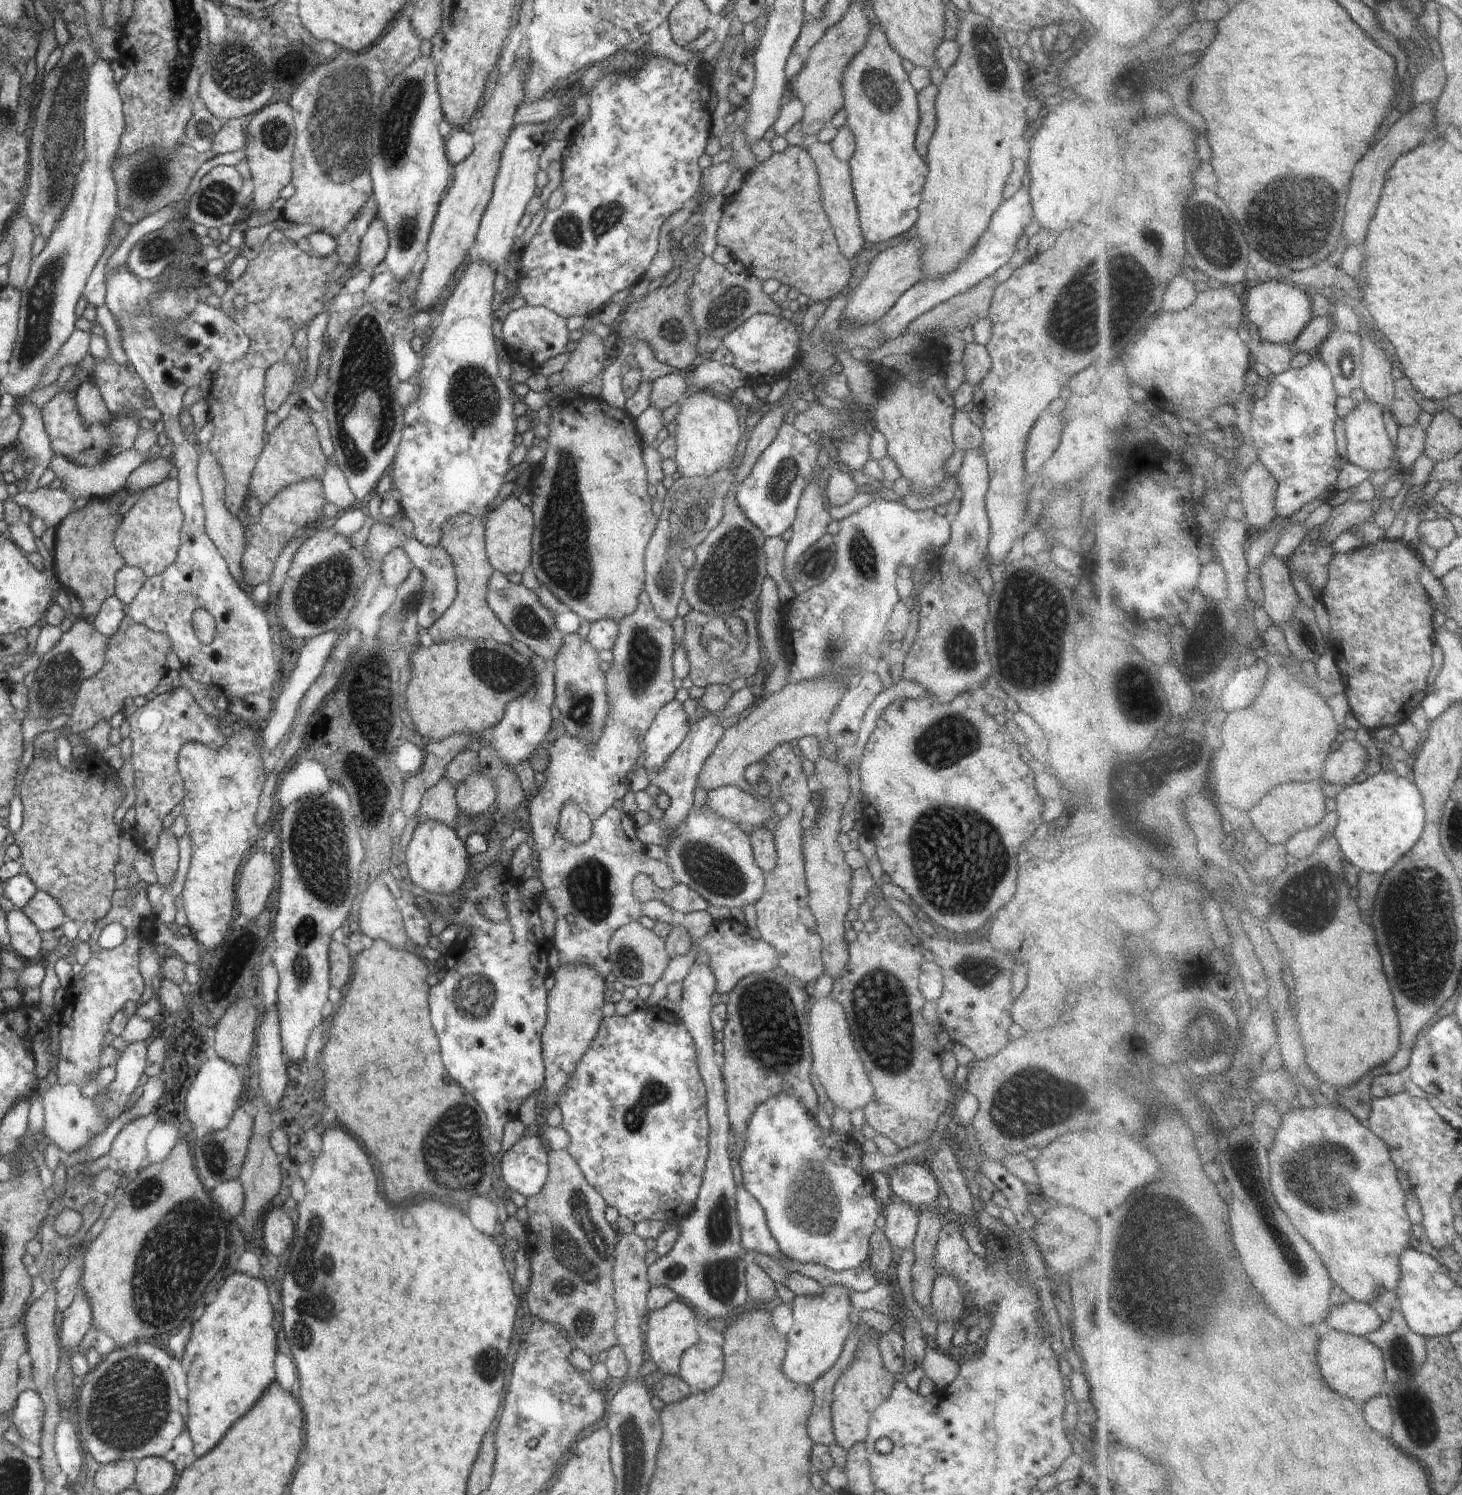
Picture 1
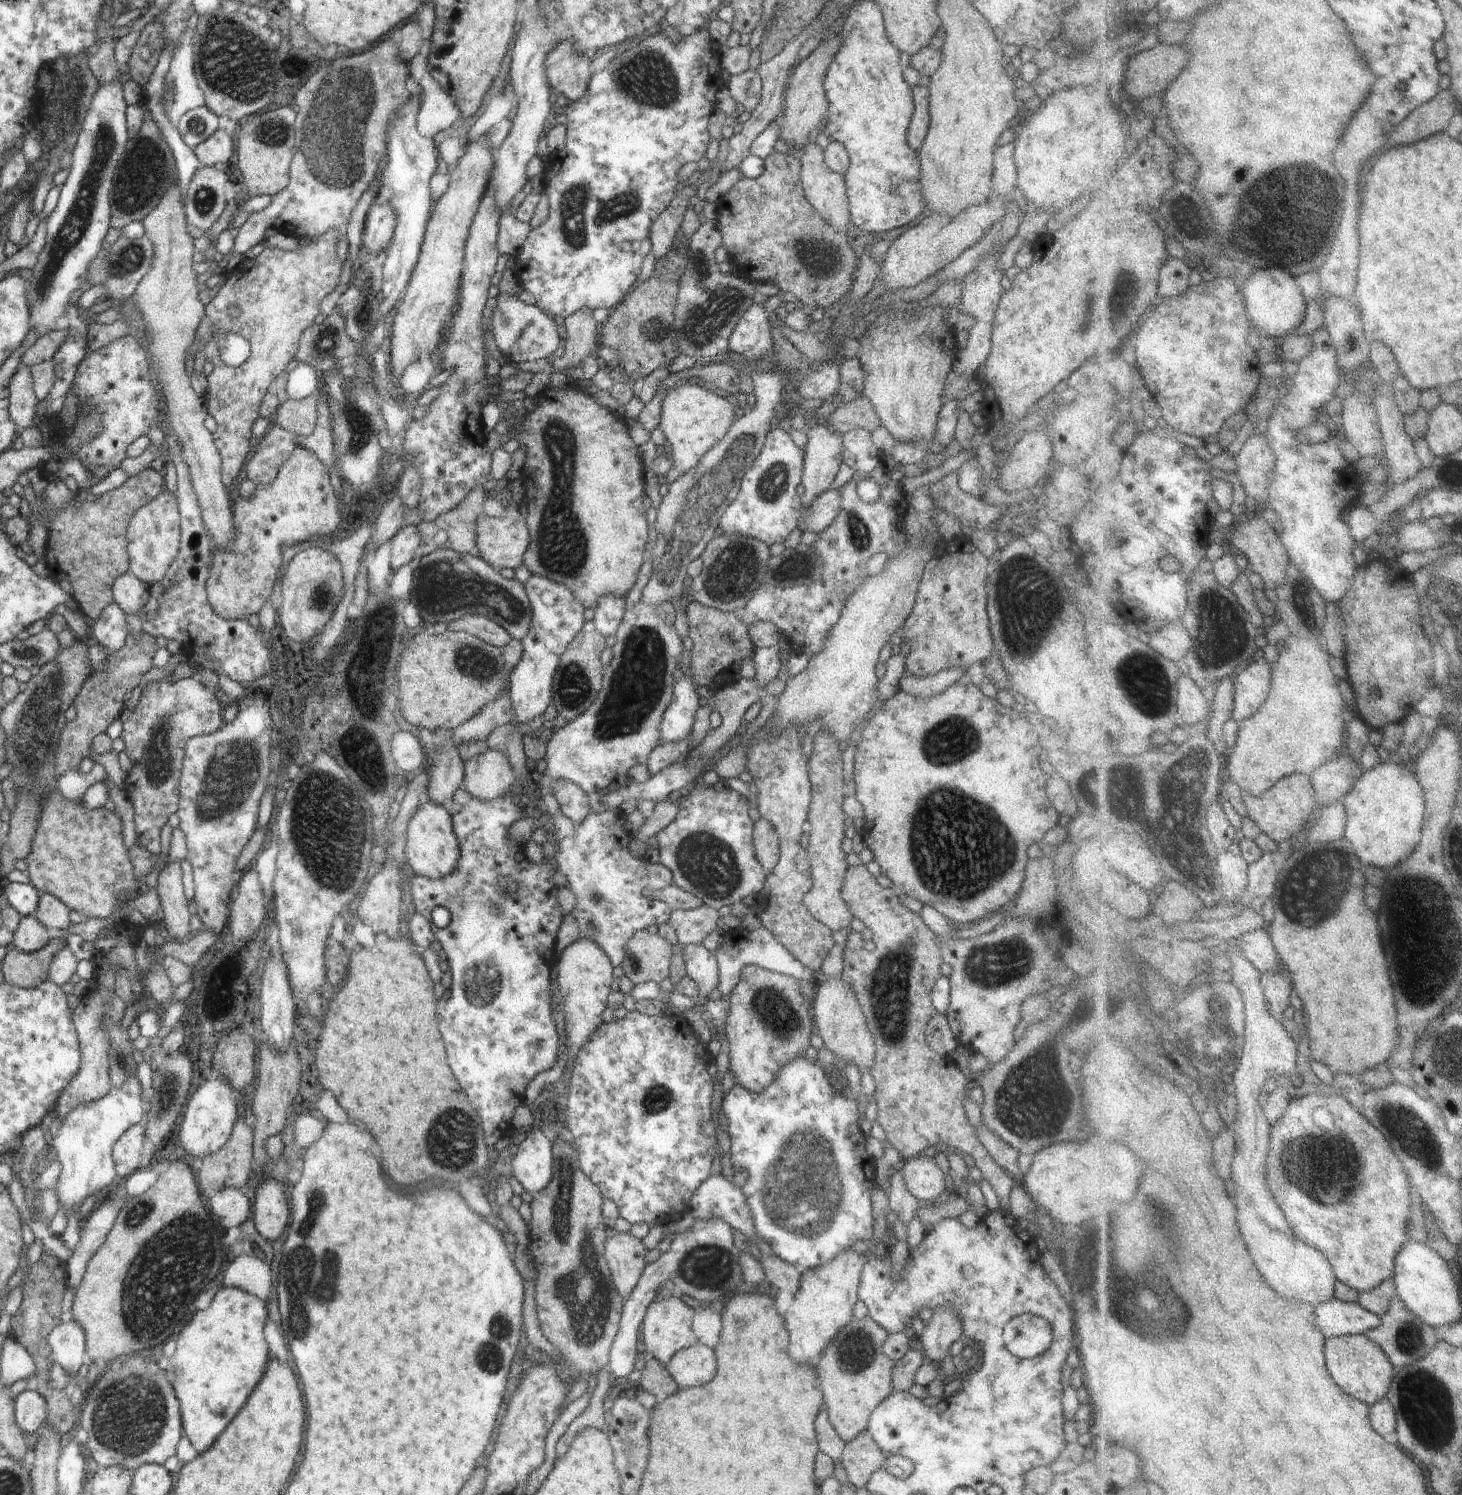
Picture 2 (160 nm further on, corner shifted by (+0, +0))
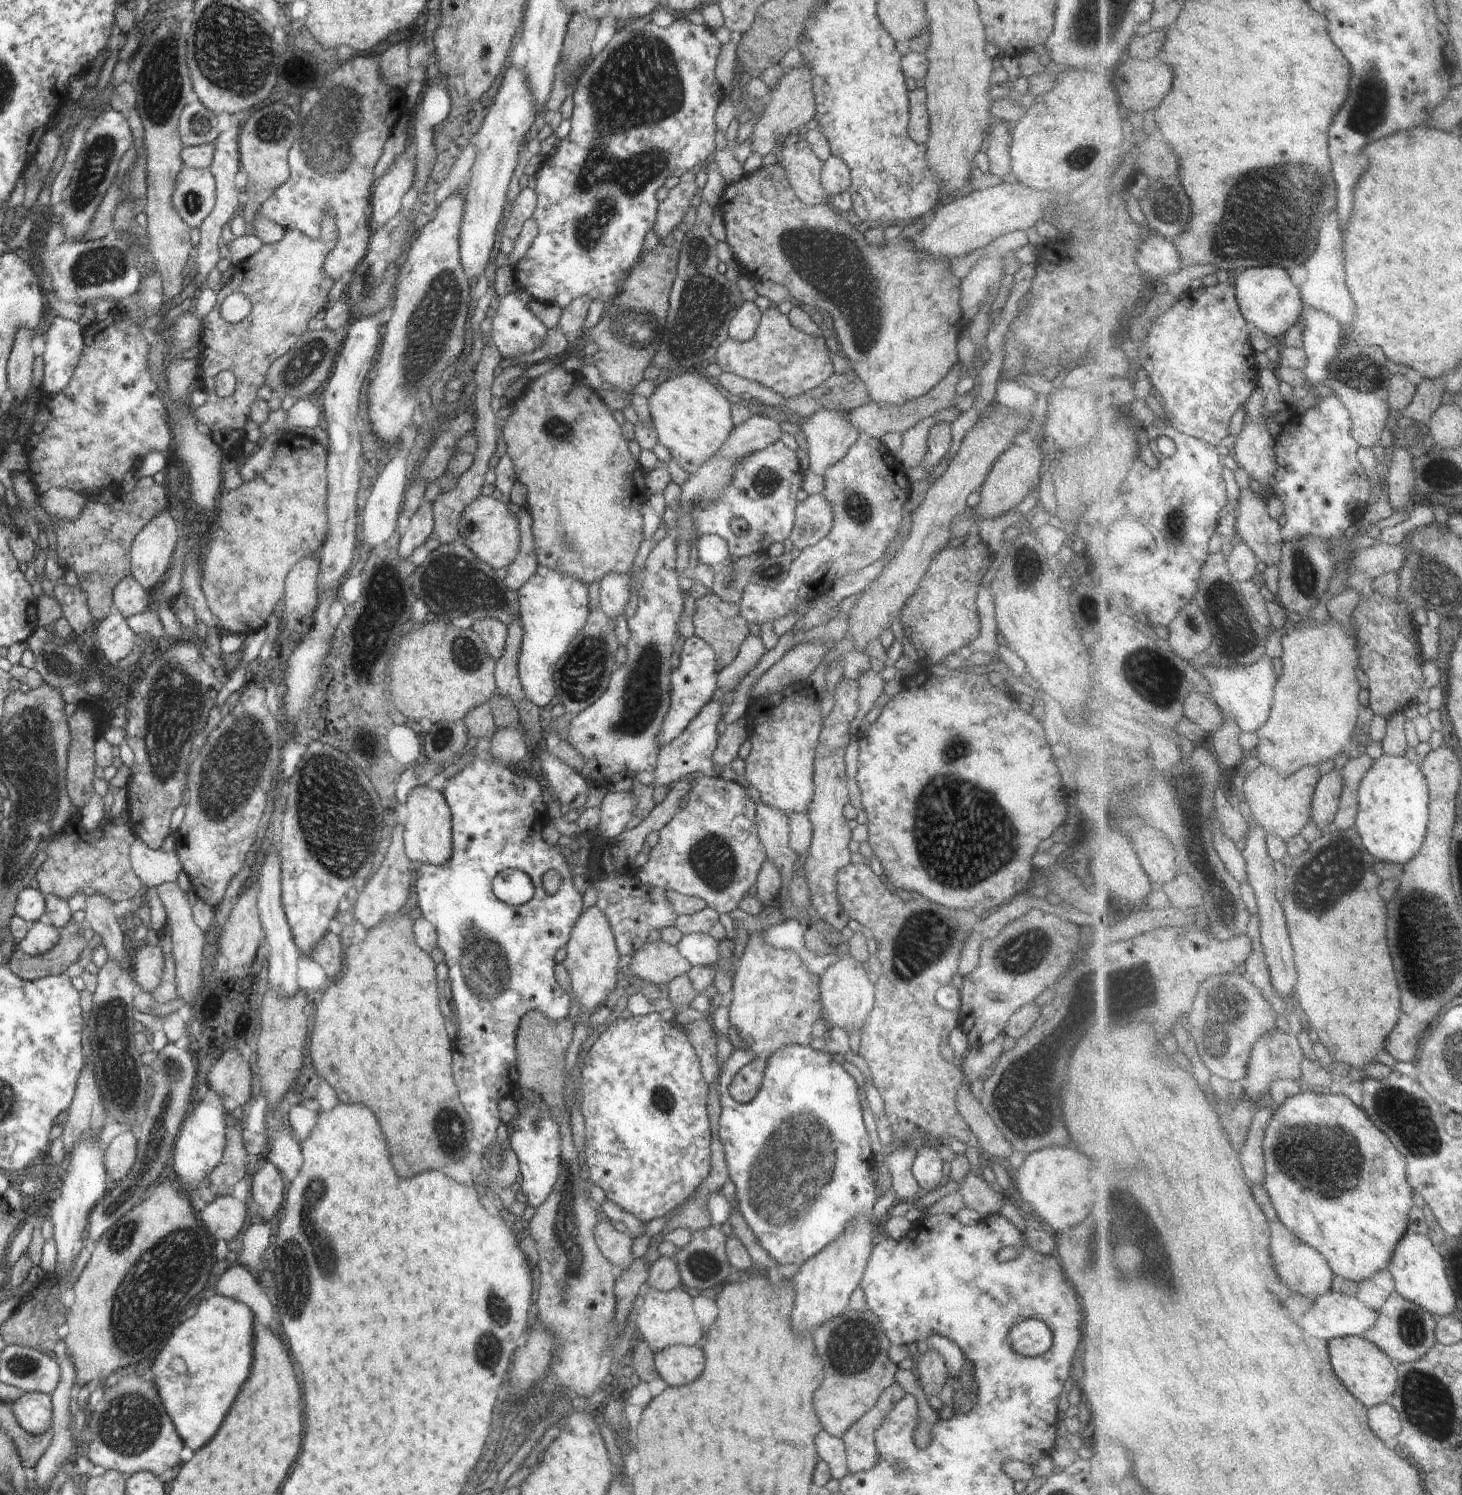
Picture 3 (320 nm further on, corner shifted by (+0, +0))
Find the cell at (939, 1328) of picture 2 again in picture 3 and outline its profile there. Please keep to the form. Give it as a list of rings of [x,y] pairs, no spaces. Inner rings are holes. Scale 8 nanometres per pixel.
[[[929,1348],[924,1354],[918,1354],[915,1359],[914,1370],[926,1398],[938,1397],[942,1386],[949,1380],[949,1372],[942,1357],[936,1349]]]

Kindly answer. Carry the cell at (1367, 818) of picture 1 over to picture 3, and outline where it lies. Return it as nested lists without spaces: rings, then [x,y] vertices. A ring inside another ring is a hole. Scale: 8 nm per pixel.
[[[1385,754],[1375,760],[1374,766],[1361,782],[1359,792],[1361,809],[1358,815],[1356,828],[1364,839],[1365,847],[1378,858],[1388,862],[1411,862],[1423,850],[1429,833],[1430,818],[1430,784],[1426,773],[1420,764],[1416,764],[1408,756],[1396,756]]]

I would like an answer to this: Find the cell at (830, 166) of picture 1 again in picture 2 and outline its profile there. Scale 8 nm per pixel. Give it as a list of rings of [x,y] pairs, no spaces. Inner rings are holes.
[[[808,143],[802,146],[804,155],[800,159],[801,171],[800,182],[806,200],[818,210],[818,214],[832,224],[834,228],[846,232],[846,224],[851,222],[851,214],[848,212],[849,200],[845,178],[842,175],[832,172],[825,161],[824,151],[816,143]]]

